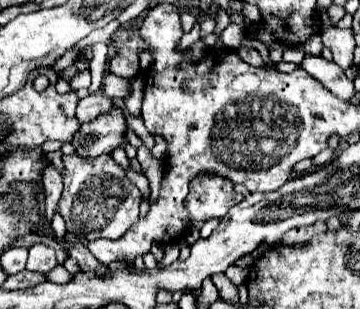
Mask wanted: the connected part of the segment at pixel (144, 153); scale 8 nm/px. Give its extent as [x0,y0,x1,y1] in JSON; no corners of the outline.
[136,145,163,205]

